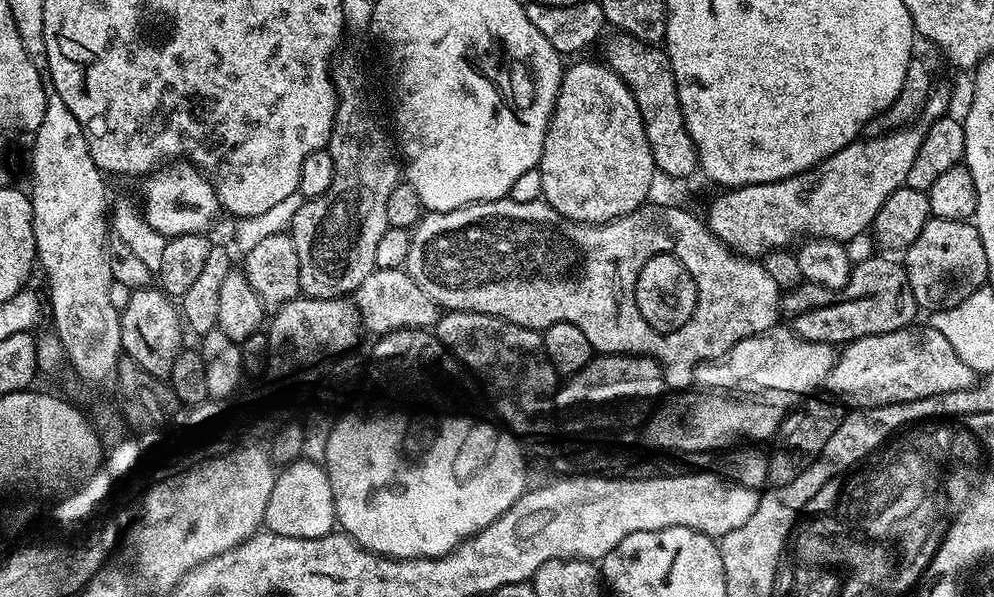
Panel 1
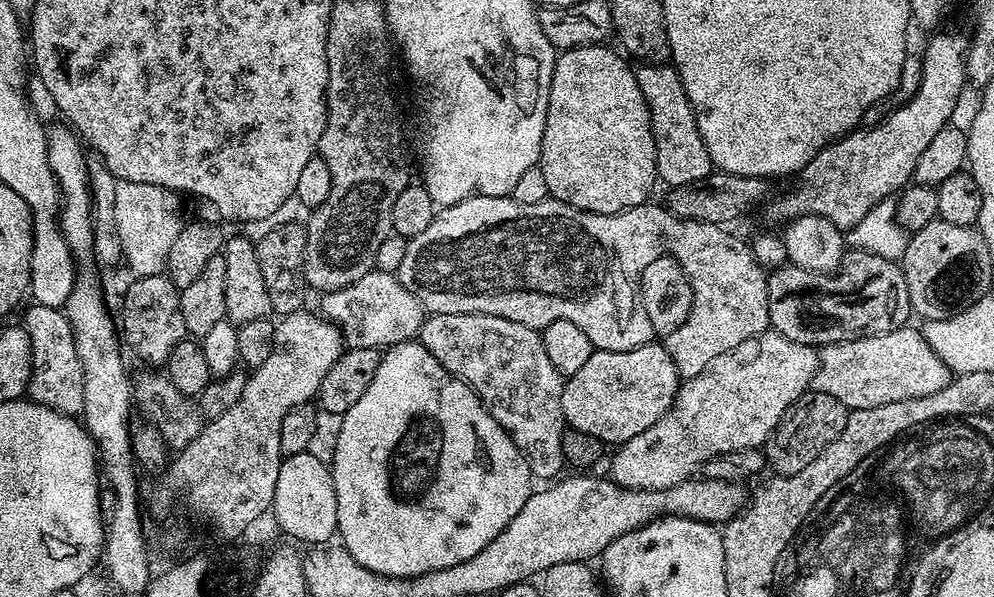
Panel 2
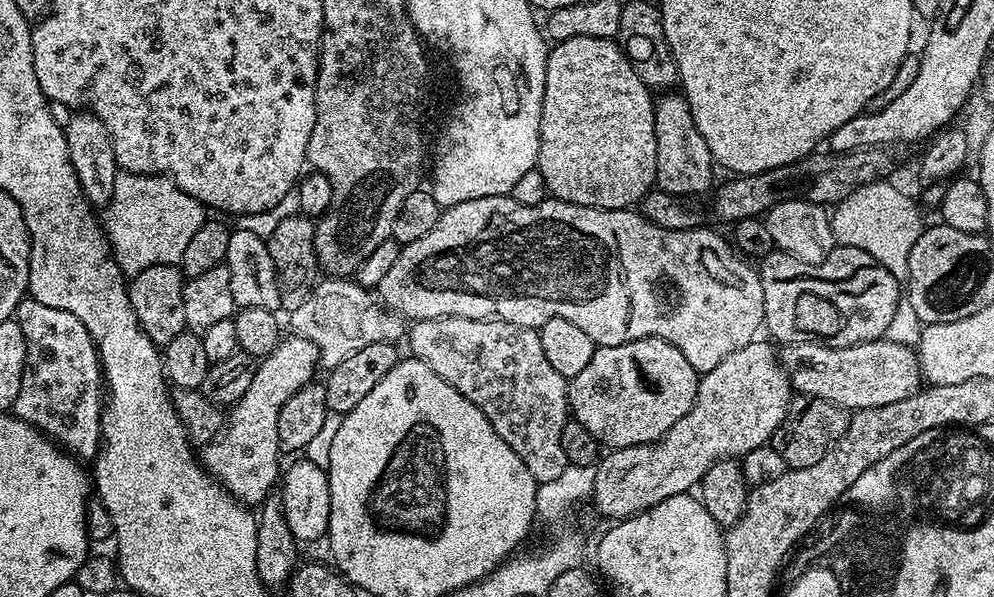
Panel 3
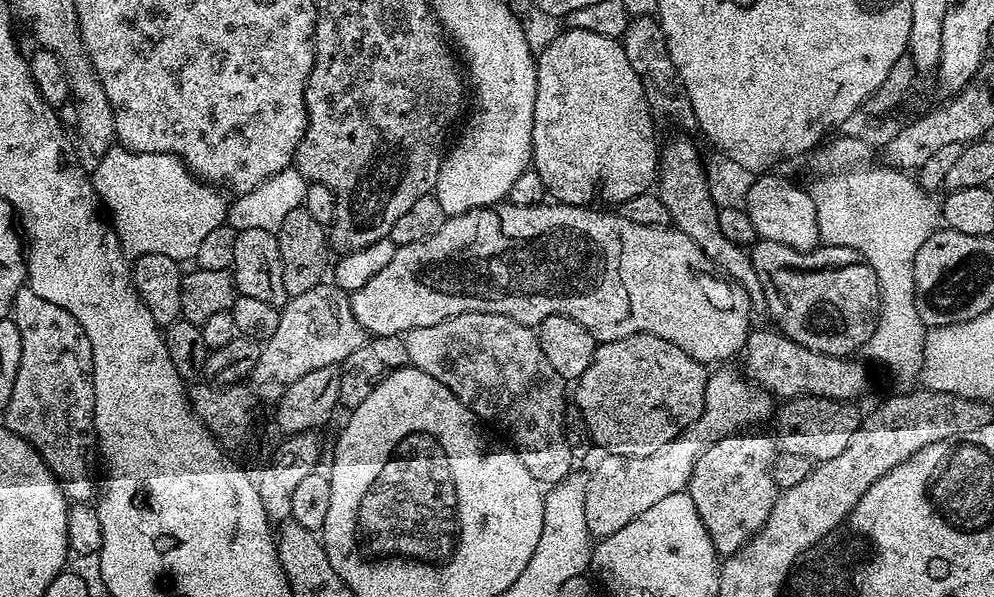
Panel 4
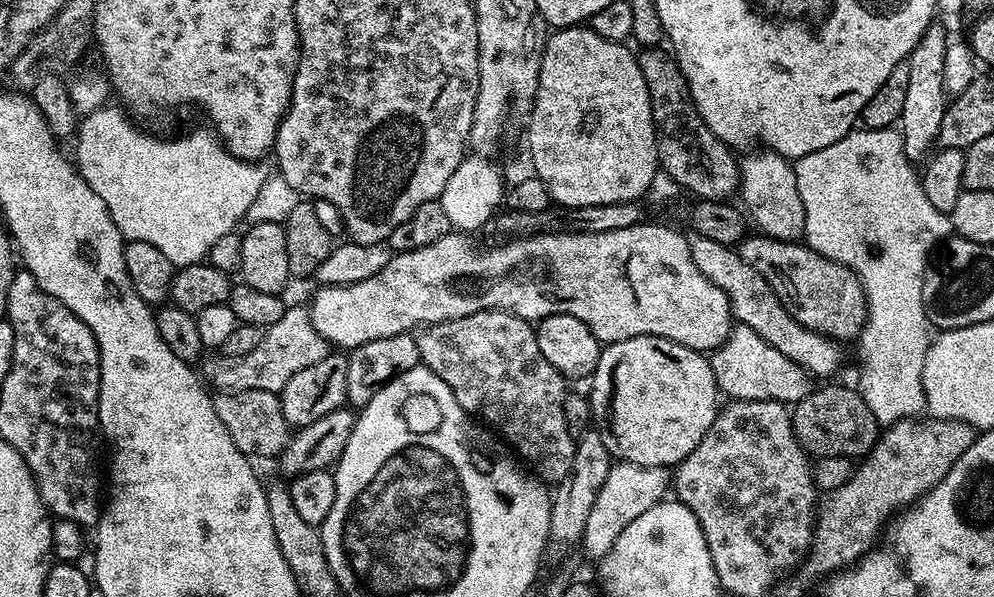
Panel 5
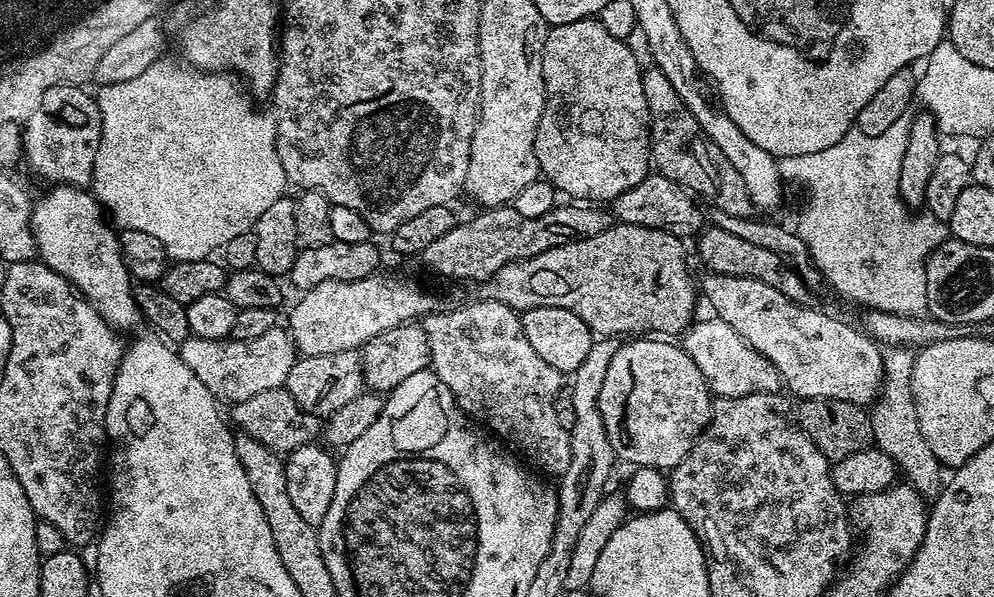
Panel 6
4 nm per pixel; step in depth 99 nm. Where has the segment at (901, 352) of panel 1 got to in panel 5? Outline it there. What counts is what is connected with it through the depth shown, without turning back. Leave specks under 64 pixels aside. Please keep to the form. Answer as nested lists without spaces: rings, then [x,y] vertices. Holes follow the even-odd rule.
[[[736,322],[728,337],[710,353],[716,387],[732,400],[773,400],[785,406],[794,406],[813,390],[814,380],[798,362],[790,362],[786,354],[774,350],[770,342],[758,338],[750,326]]]

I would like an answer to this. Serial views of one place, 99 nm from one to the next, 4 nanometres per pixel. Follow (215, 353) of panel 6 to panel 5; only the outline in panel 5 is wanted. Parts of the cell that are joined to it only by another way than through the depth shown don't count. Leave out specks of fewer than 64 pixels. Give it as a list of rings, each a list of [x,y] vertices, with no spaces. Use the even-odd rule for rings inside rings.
[[[288,306],[285,307],[282,318],[274,322],[274,326],[264,329],[262,342],[258,342],[258,346],[254,346],[250,354],[231,362],[224,358],[205,359],[203,375],[207,383],[216,390],[266,390],[278,394],[284,389],[286,382],[290,382],[290,378],[298,374],[298,370],[306,370],[306,366],[314,366],[314,362],[322,362],[322,358],[329,355],[330,345],[318,334],[318,330],[314,330],[309,309]]]

